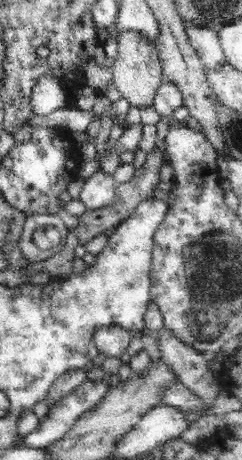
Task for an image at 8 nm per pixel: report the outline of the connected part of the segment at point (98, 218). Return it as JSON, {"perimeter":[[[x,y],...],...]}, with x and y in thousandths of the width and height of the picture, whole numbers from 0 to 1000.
{"perimeter":[[[640,315],[628,328],[607,333],[603,350],[591,354],[591,361],[579,363],[579,367],[562,367],[554,385],[545,385],[537,393],[504,398],[483,407],[475,428],[446,450],[405,452],[397,459],[368,454],[326,474],[318,513],[331,530],[351,533],[388,515],[430,509],[442,500],[479,498],[554,463],[562,450],[570,450],[587,437],[636,430],[636,413],[653,411],[653,400],[661,396],[661,363],[682,357],[661,326],[653,326]]]}

